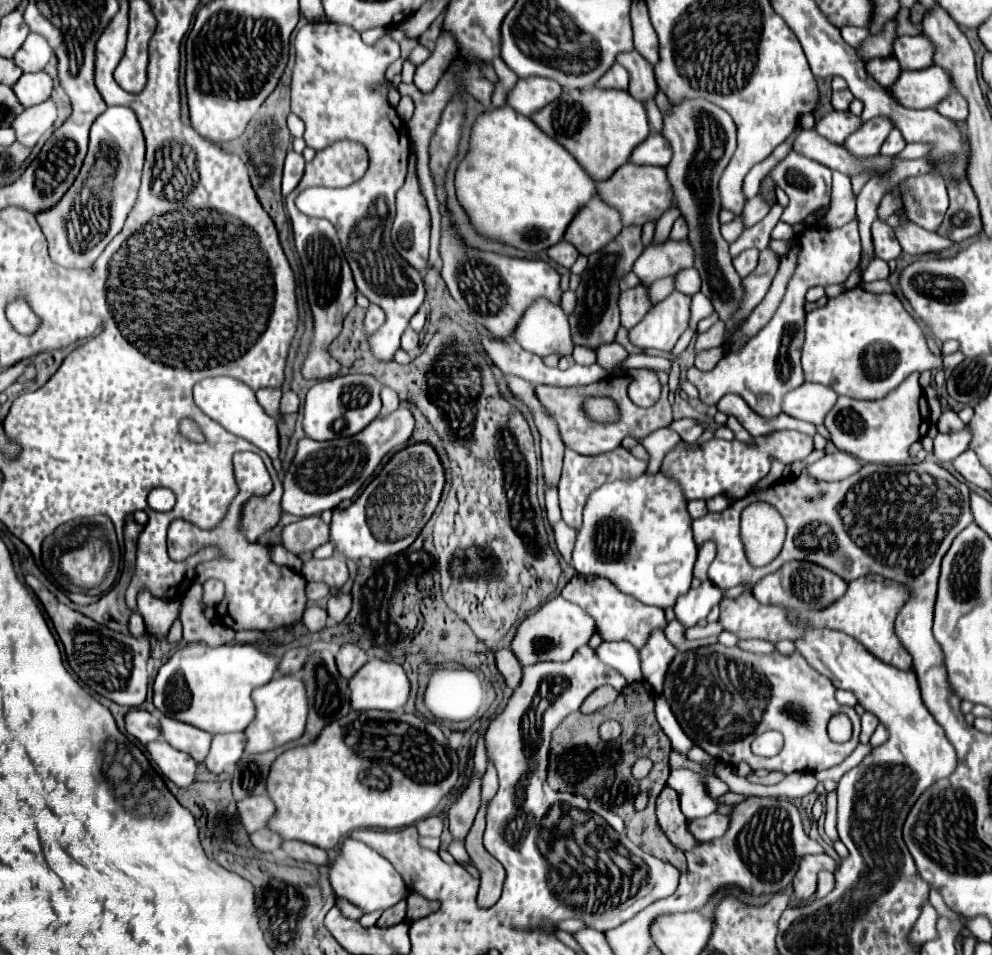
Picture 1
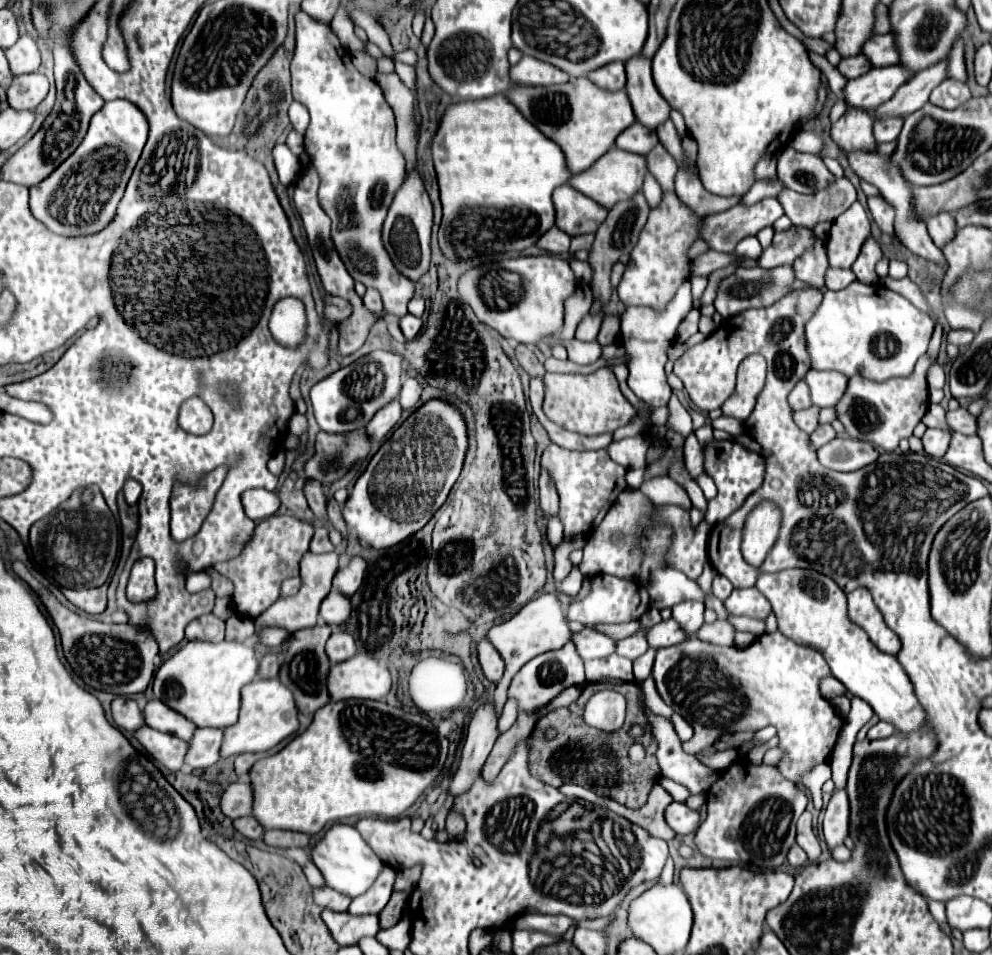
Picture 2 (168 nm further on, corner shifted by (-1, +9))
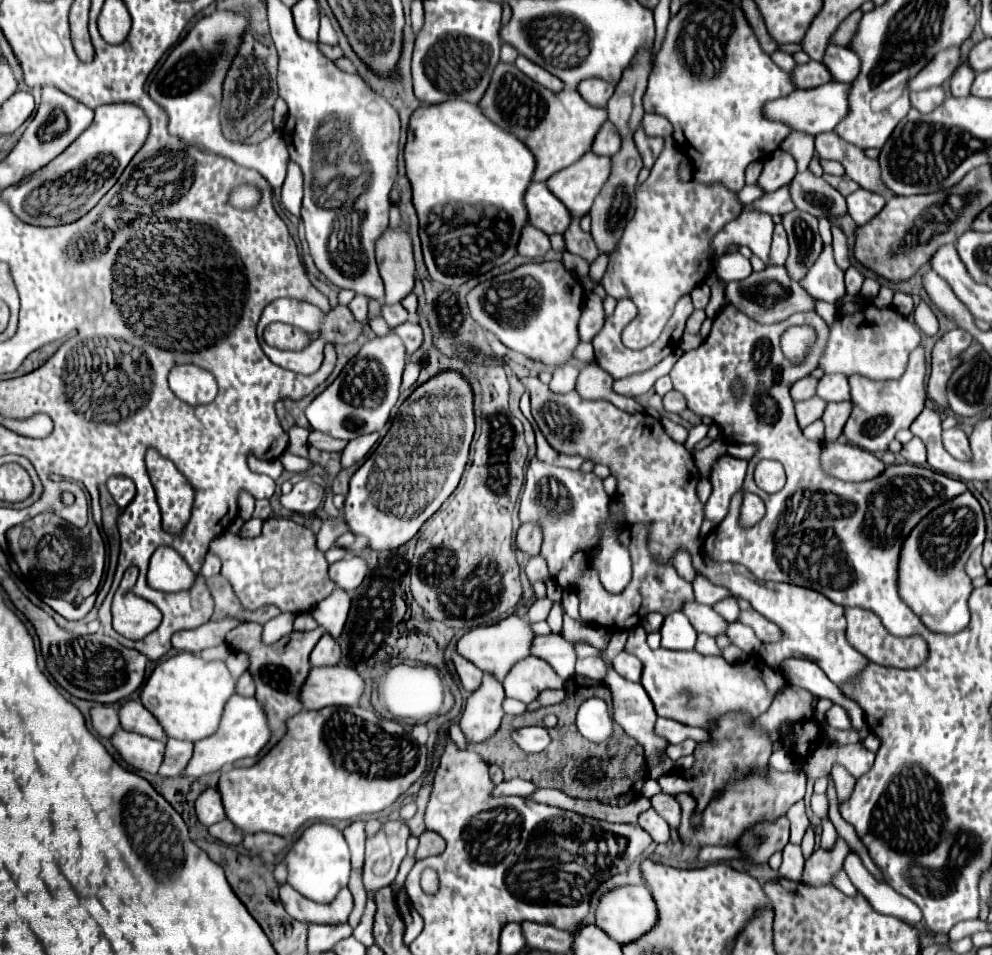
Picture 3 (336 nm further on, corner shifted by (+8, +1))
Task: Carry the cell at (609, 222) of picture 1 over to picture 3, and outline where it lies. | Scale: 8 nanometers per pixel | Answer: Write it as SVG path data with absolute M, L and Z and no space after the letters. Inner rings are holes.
M532 182L524 194L528 224L546 234L564 234L570 224L568 210L556 196L550 194L546 184Z

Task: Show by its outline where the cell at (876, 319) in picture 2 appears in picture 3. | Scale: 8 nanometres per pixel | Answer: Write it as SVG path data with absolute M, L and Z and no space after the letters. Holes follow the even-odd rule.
M866 304L860 312L852 316L840 316L834 326L830 326L830 340L824 356L820 358L820 368L826 374L860 374L872 380L900 378L908 354L920 344L920 330L906 316L892 308L876 308Z

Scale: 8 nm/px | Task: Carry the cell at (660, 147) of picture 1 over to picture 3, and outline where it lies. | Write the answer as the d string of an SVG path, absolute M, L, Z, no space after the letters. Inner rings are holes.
M606 120L592 142L592 152L600 156L612 156L616 154L616 150L620 150L620 136L616 132L616 126L612 126L612 122Z

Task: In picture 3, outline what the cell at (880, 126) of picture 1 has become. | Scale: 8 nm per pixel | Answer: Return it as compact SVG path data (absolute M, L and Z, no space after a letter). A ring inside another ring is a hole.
M950 46L946 50L940 50L922 70L918 76L910 80L910 90L926 90L932 86L942 86L956 66L960 64L960 46Z

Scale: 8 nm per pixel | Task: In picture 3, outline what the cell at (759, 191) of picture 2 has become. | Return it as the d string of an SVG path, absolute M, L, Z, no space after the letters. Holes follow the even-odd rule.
M776 150L772 152L766 160L764 160L764 170L758 178L758 184L770 192L770 190L778 190L780 186L788 184L796 174L796 162L788 152Z

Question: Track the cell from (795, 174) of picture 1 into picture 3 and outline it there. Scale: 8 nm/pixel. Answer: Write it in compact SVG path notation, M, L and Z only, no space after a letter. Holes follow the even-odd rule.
M810 170L798 172L794 176L790 182L790 194L798 210L814 214L816 218L828 218L834 222L848 214L846 198L824 178L814 176Z

